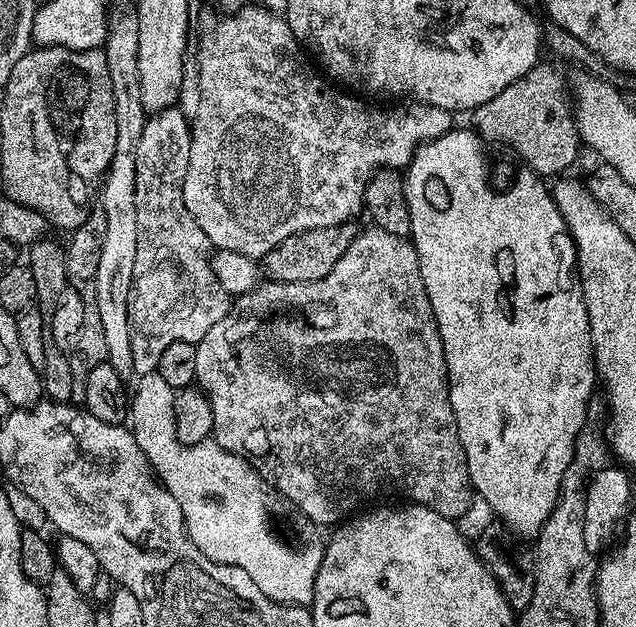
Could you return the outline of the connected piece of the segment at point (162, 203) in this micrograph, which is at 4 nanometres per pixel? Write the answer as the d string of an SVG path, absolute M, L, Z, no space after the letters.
M172 106L163 112L154 113L148 119L145 131L141 133L141 142L137 146L137 263L133 265L133 286L131 287L131 301L129 302L129 330L131 331L131 345L133 346L133 366L135 372L139 374L156 371L161 354L165 351L165 346L170 346L172 342L184 340L193 345L198 344L201 338L205 338L205 334L209 334L209 330L213 330L213 326L217 326L217 322L221 322L221 318L227 316L233 303L232 296L227 293L225 286L221 286L221 282L217 280L217 274L213 274L211 269L211 257L213 255L211 239L207 237L205 230L201 230L201 226L197 226L193 214L189 214L189 210L185 206L183 183L185 182L185 170L189 170L190 145L191 121L185 118L185 114L181 114L178 106Z

